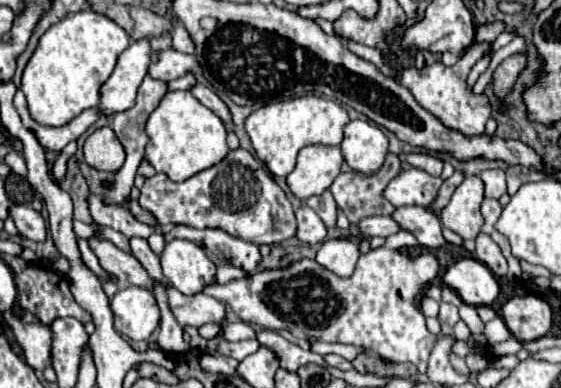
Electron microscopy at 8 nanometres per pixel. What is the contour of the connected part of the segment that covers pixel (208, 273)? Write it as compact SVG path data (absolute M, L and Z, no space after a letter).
M190 240L166 242L164 252L160 254L160 264L164 278L186 296L196 294L204 284L214 282L216 264Z

